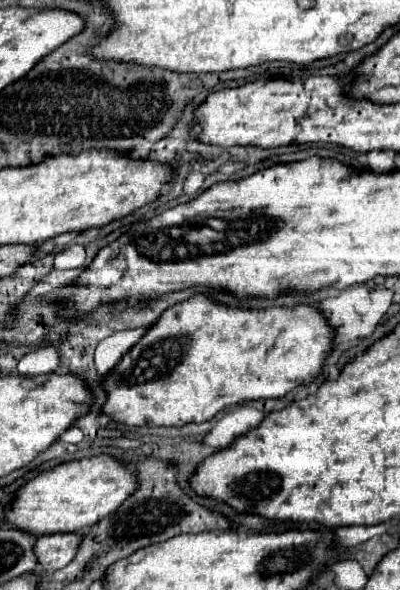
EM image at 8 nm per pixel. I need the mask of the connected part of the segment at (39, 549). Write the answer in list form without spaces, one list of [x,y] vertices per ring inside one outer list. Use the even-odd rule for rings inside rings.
[[[78,533],[42,535],[34,545],[34,553],[44,571],[56,571],[74,559],[78,553],[78,543],[82,543],[82,535]]]

